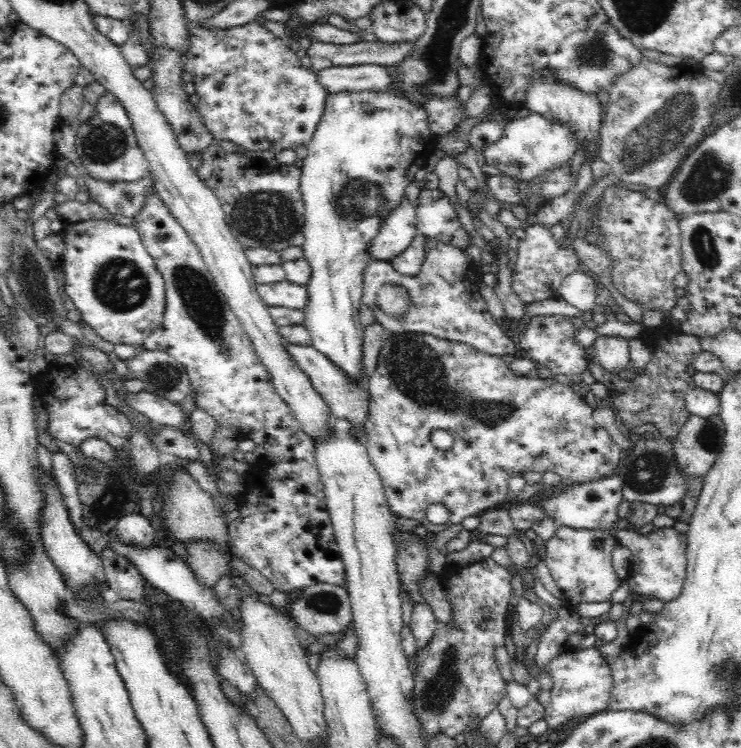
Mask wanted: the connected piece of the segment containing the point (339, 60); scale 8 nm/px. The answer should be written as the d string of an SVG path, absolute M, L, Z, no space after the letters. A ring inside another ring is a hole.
M377 40L376 42L358 41L351 45L324 44L312 42L307 55L316 73L318 70L330 66L360 66L361 64L375 64L392 67L412 54L413 42L397 42L388 44Z

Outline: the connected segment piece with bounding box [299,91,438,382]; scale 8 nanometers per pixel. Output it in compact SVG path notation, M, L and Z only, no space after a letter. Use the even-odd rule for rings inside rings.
M362 91L362 92L338 92L328 93L326 99L326 106L324 106L324 116L320 120L314 136L306 148L308 148L308 156L302 160L301 176L299 187L304 201L304 226L301 229L305 242L302 246L304 251L304 258L310 265L310 278L306 284L308 289L308 302L304 308L304 322L303 325L308 329L311 336L312 346L319 350L330 362L337 367L338 370L344 372L344 375L349 380L357 380L364 382L364 369L361 365L362 356L362 337L364 326L359 319L359 308L361 305L361 296L363 293L363 276L362 271L368 266L371 256L369 255L369 247L372 240L377 236L380 224L385 222L385 217L390 212L396 210L396 206L402 202L406 192L406 188L415 180L415 174L418 170L425 167L426 160L434 152L435 140L438 138L432 135L428 127L428 115L423 107L418 107L406 98L402 97L397 91L377 92L377 91ZM364 104L370 106L372 111L365 114L362 110Z

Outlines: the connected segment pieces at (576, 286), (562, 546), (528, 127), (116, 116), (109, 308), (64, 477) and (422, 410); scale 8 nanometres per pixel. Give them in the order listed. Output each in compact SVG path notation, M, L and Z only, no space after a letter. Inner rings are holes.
M583 271L572 272L562 280L559 288L559 297L564 298L570 306L578 308L580 312L593 313L598 296L598 284Z
M557 526L555 535L545 542L546 554L543 561L550 569L554 583L560 591L578 603L599 603L611 600L614 591L623 581L614 569L612 551L619 542L607 530L584 530ZM597 540L599 547L593 545Z
M531 113L526 118L511 120L496 143L484 147L486 165L500 172L500 177L514 179L517 186L532 186L532 182L543 173L554 171L571 163L578 145L572 131L554 121Z
M101 90L93 116L76 132L76 155L92 178L106 182L134 182L149 176L148 162L136 141L128 114L114 94Z
M89 219L65 223L61 236L65 250L60 258L59 267L64 272L64 290L66 296L78 308L81 320L91 326L106 342L135 347L142 345L143 340L162 324L165 290L162 275L142 243L138 230L132 226L120 226L114 220Z
M53 448L52 455L52 472L55 480L59 484L60 492L66 509L68 509L68 517L76 527L76 531L80 533L80 537L84 539L84 543L93 545L100 537L100 534L92 530L83 519L82 503L78 496L78 489L76 486L76 473L74 473L74 465L70 461L70 457L64 451L58 448Z
M402 332L391 334L386 340L380 356L375 374L367 383L370 395L370 408L368 408L368 420L365 423L365 447L369 454L372 466L377 470L380 480L385 490L385 497L390 512L394 518L402 517L412 518L420 522L420 531L422 532L442 532L454 524L461 524L466 516L476 516L480 513L493 508L503 506L510 501L511 493L508 491L508 478L510 476L524 476L526 472L554 472L561 478L561 483L557 489L572 487L573 485L584 484L594 480L602 480L604 477L614 476L616 470L621 465L624 457L624 450L612 440L608 431L600 428L593 417L591 405L584 402L582 396L574 393L568 385L558 383L553 379L529 378L527 376L516 376L509 368L502 357L492 356L488 353L480 352L469 344L456 343L446 339L436 338L432 335L425 335L413 332ZM433 430L446 430L453 436L453 445L448 450L437 449L430 441L430 433ZM430 504L442 504L450 510L450 520L446 524L434 526L428 523L424 518L424 511Z

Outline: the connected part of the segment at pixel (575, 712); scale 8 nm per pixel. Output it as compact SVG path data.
M596 647L567 650L552 662L544 665L541 670L552 676L550 704L545 710L544 719L549 728L558 728L568 720L589 717L607 711L612 690L612 669L606 663L603 654Z

